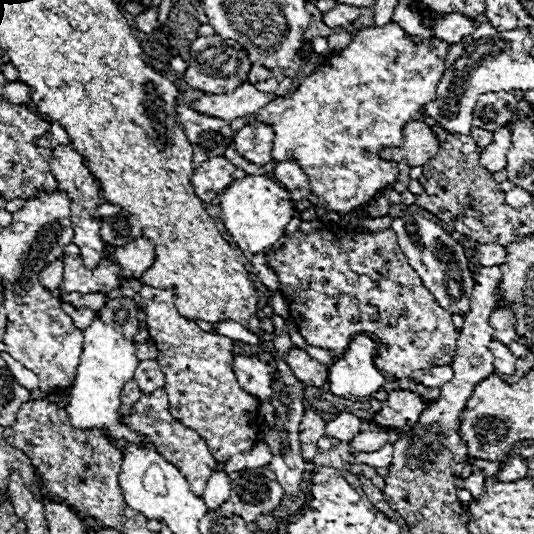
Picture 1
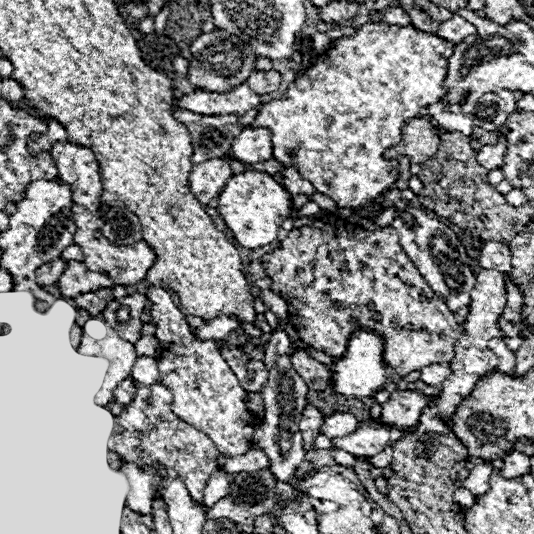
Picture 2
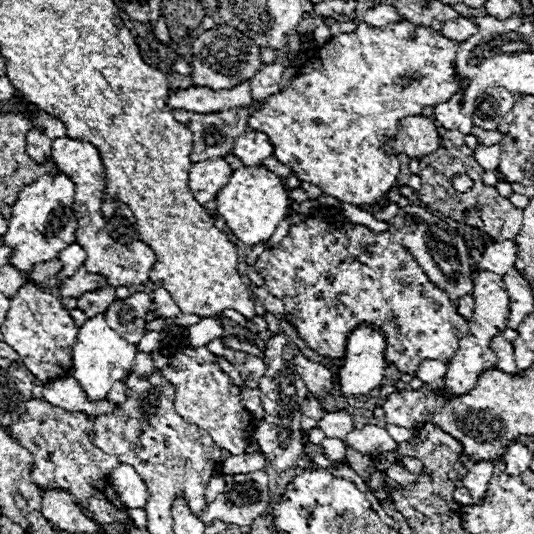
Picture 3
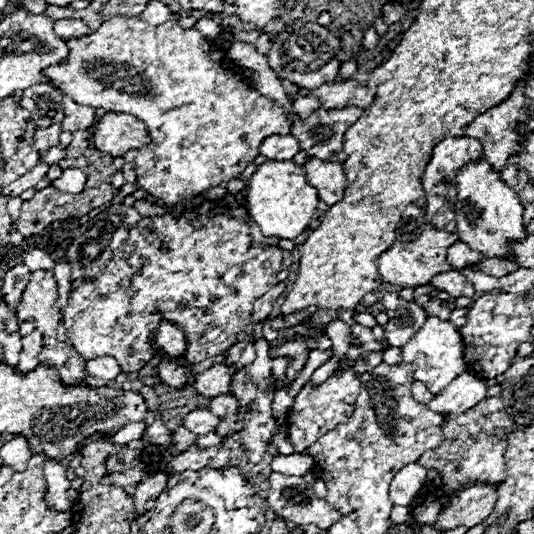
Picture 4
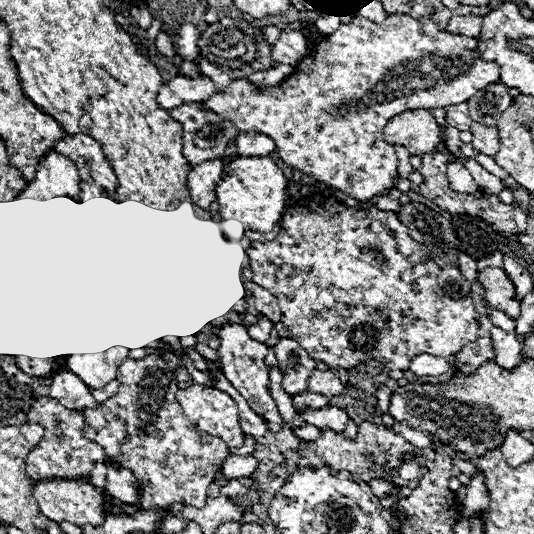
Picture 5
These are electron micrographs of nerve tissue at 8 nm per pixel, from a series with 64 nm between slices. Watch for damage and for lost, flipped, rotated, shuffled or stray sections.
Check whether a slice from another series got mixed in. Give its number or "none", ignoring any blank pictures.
none

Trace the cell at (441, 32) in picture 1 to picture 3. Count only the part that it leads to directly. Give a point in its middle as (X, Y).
(460, 30)

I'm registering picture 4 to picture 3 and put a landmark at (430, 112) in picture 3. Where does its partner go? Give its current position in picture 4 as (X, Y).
(103, 112)

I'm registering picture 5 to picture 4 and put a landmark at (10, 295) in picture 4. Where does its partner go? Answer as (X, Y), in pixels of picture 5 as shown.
(523, 295)

